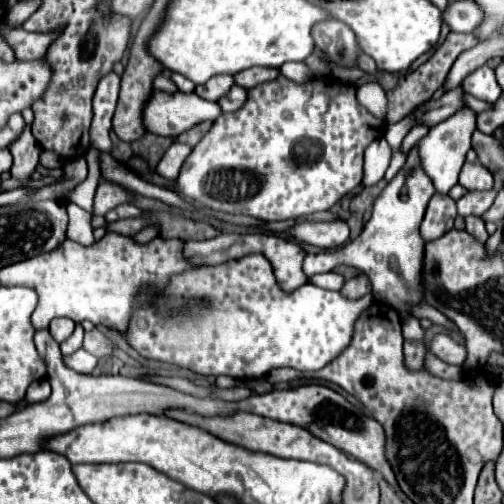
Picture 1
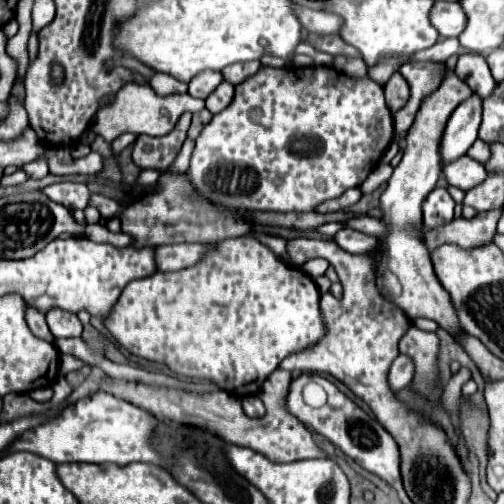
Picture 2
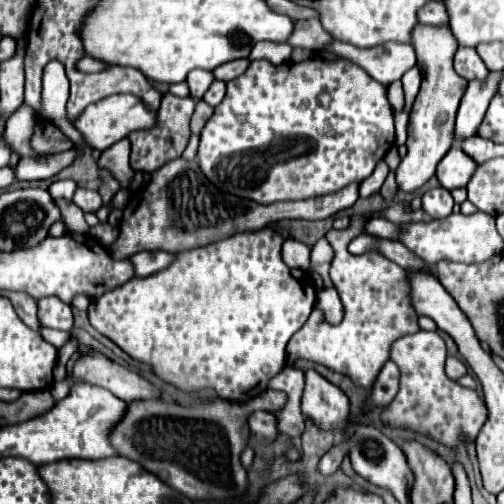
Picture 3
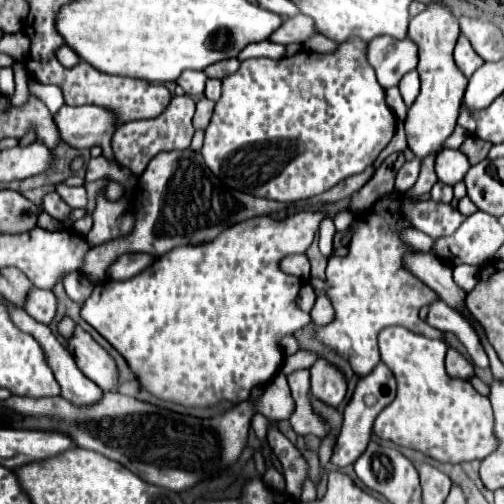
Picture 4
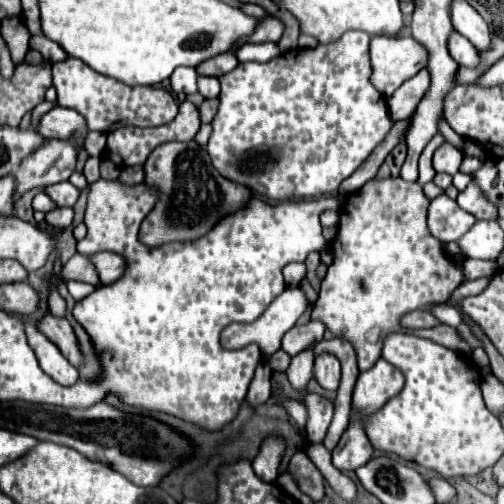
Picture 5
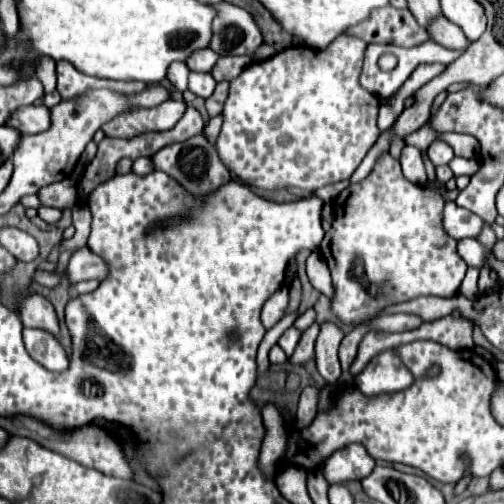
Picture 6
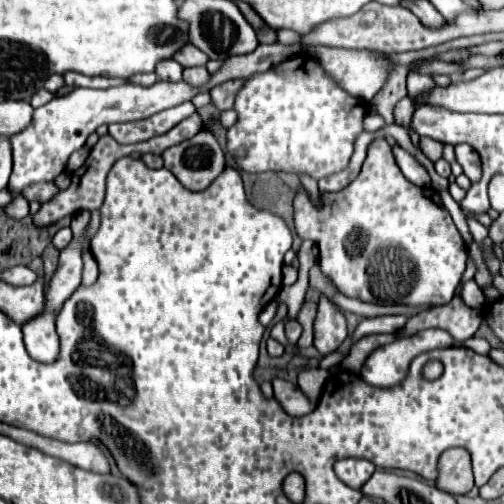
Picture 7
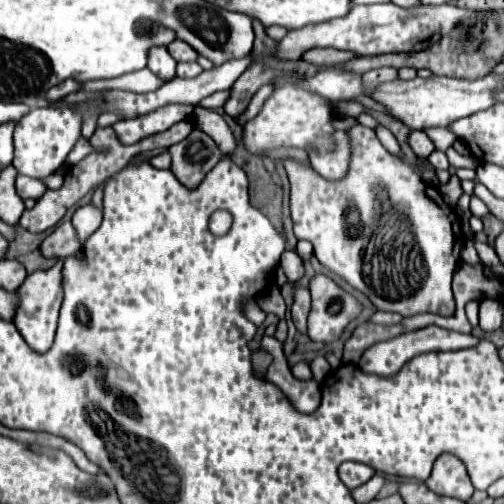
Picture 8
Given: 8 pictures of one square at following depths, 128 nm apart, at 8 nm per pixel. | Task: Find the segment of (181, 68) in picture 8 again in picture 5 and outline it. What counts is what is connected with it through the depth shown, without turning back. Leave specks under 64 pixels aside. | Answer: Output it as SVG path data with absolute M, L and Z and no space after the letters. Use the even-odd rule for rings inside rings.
M200 76L200 80L198 80L198 92L204 98L216 98L220 94L220 82L218 82L218 78L212 78L212 76L204 78L204 76Z

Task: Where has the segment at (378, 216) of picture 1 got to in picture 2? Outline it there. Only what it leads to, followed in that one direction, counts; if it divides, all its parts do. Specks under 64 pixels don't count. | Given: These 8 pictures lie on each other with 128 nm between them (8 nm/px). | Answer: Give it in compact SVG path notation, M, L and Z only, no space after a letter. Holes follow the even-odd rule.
M444 68L444 78L440 86L428 94L414 118L414 124L408 130L406 136L406 148L400 164L394 168L392 178L388 180L388 188L384 190L380 202L384 210L384 220L390 224L392 232L382 240L382 246L376 254L370 254L376 260L376 272L378 272L378 286L382 294L388 298L388 282L394 278L398 280L396 292L392 292L390 284L390 300L400 306L412 320L414 318L430 318L438 322L440 328L444 328L454 338L462 336L464 330L460 328L460 322L456 320L456 310L452 308L452 300L448 292L444 292L444 286L436 280L436 274L432 270L430 252L426 250L422 238L420 238L420 222L422 222L422 200L434 190L438 176L442 172L440 168L440 136L444 134L444 124L448 122L448 116L456 110L460 102L464 102L472 90L468 84L464 84L452 70ZM312 258L312 260L308 260L304 264L304 272L310 274L312 278L318 278L318 276L322 276L326 272L328 267L329 262L324 258Z

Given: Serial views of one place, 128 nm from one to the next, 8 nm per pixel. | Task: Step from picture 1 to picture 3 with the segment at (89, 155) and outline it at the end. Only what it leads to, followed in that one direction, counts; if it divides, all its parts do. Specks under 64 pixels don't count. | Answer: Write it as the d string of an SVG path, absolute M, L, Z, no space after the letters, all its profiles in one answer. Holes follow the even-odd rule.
M61 180L52 183L52 186L48 188L48 192L50 192L52 198L68 198L68 200L70 200L76 189L77 184L74 181Z

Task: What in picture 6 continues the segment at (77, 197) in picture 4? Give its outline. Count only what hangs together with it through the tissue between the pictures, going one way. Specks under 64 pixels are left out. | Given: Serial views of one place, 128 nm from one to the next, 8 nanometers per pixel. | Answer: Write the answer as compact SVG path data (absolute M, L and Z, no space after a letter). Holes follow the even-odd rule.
M62 180L62 182L40 188L40 192L36 192L36 196L44 206L64 210L64 208L72 208L76 204L76 186L72 180Z

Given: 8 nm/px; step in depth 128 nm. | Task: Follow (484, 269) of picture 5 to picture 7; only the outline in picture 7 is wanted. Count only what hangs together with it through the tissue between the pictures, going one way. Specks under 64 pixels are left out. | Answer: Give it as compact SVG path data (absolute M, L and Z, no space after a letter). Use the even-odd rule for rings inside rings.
M474 280L466 282L462 286L460 294L462 294L462 300L466 302L466 306L470 306L470 308L482 308L484 306L484 300L486 300L484 292L478 288L478 284Z

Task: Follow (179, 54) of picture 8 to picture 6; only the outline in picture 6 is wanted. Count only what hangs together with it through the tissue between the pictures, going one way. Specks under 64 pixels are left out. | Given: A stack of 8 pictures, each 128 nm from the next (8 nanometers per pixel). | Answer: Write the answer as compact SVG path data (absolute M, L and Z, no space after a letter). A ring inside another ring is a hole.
M200 48L200 52L192 52L192 56L186 60L186 66L194 72L210 72L216 60L218 60L216 52L208 48Z

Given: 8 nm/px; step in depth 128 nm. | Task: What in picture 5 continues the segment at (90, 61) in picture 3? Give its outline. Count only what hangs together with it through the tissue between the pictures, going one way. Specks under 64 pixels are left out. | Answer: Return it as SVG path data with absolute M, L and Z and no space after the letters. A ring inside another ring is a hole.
M38 34L32 36L30 38L30 46L34 50L38 50L44 56L44 60L48 60L48 62L60 62L60 60L66 60L68 58L66 52L56 42L48 40L46 36L38 36Z

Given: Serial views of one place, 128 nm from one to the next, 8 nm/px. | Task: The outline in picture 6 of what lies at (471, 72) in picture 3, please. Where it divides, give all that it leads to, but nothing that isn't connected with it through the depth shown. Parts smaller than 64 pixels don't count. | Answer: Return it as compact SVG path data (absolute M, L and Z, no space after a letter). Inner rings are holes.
M440 16L440 20L436 20L430 36L432 36L434 42L438 42L446 48L452 48L452 50L464 50L468 46L464 32L456 24L448 22L444 16Z

